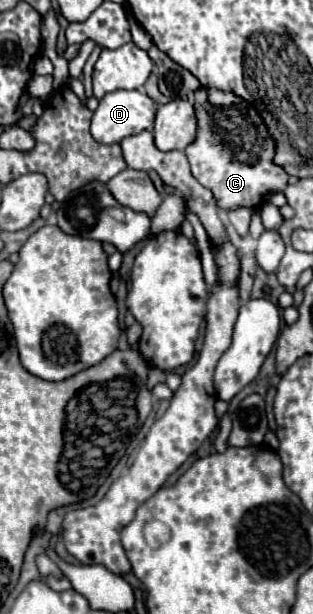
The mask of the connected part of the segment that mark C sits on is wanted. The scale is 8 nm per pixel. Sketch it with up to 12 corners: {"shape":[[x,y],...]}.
{"shape":[[223,91],[195,93],[193,177],[221,209],[287,187],[259,113]]}

